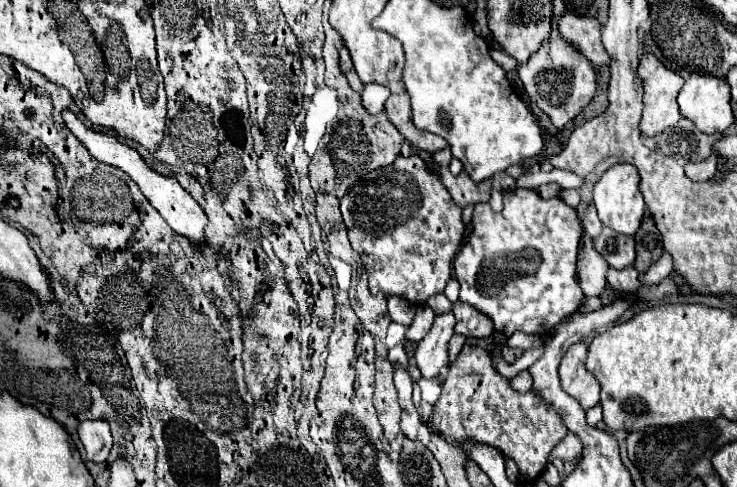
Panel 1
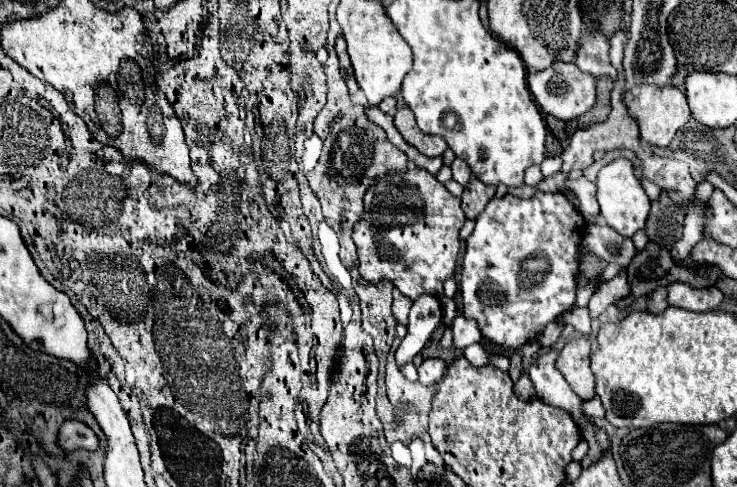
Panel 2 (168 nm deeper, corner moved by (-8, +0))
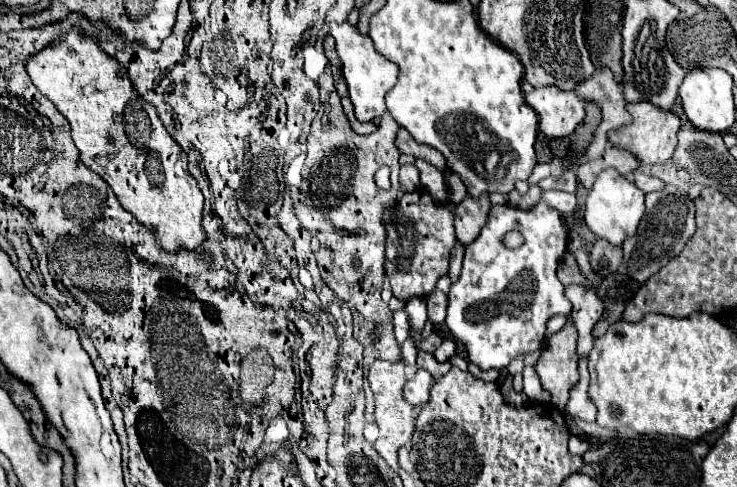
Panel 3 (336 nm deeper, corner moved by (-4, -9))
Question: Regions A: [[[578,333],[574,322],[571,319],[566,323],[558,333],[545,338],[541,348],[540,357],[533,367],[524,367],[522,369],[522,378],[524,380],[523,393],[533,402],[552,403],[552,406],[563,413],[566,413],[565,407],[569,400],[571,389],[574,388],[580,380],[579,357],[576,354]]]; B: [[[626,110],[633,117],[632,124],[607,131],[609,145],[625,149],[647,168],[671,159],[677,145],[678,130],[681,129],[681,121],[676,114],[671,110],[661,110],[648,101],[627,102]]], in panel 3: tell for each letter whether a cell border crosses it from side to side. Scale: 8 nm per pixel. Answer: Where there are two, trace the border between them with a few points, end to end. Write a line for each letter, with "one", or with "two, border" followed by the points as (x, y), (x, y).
A: two, border (533, 366), (541, 387), (550, 396), (551, 401)
B: one

